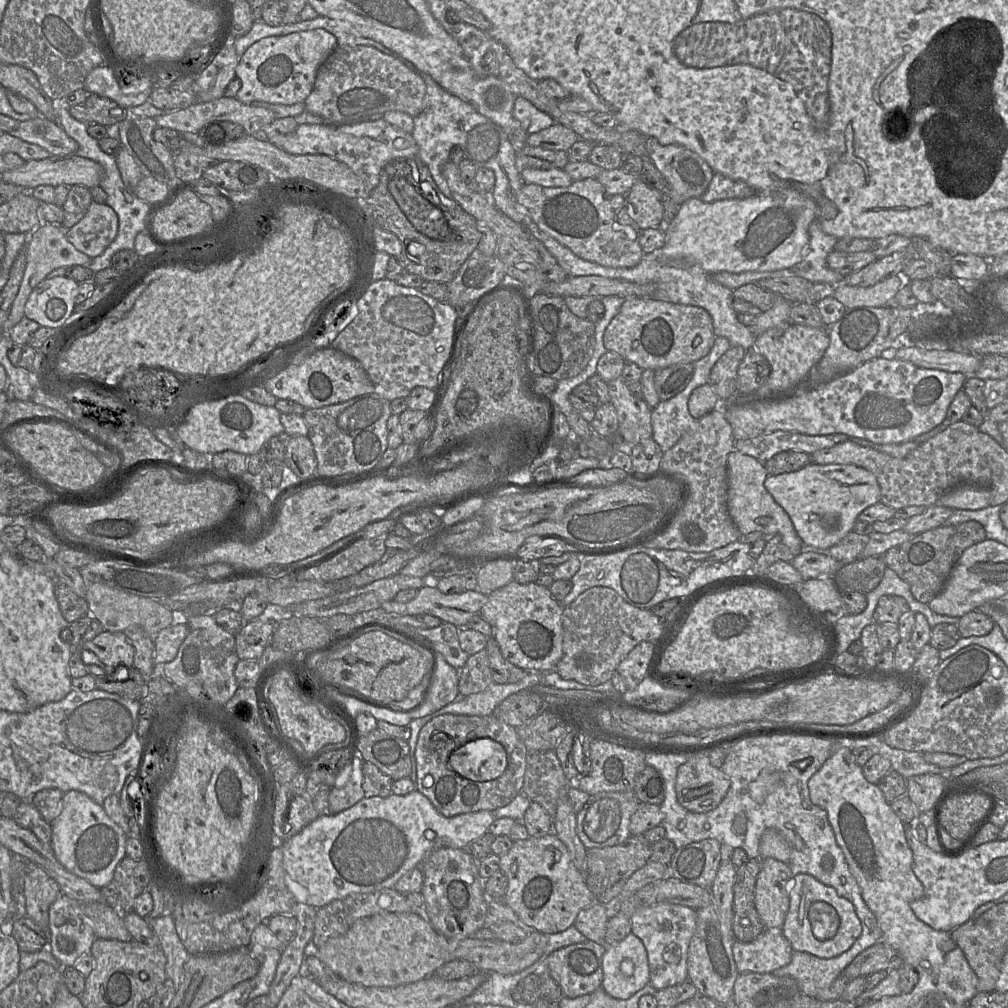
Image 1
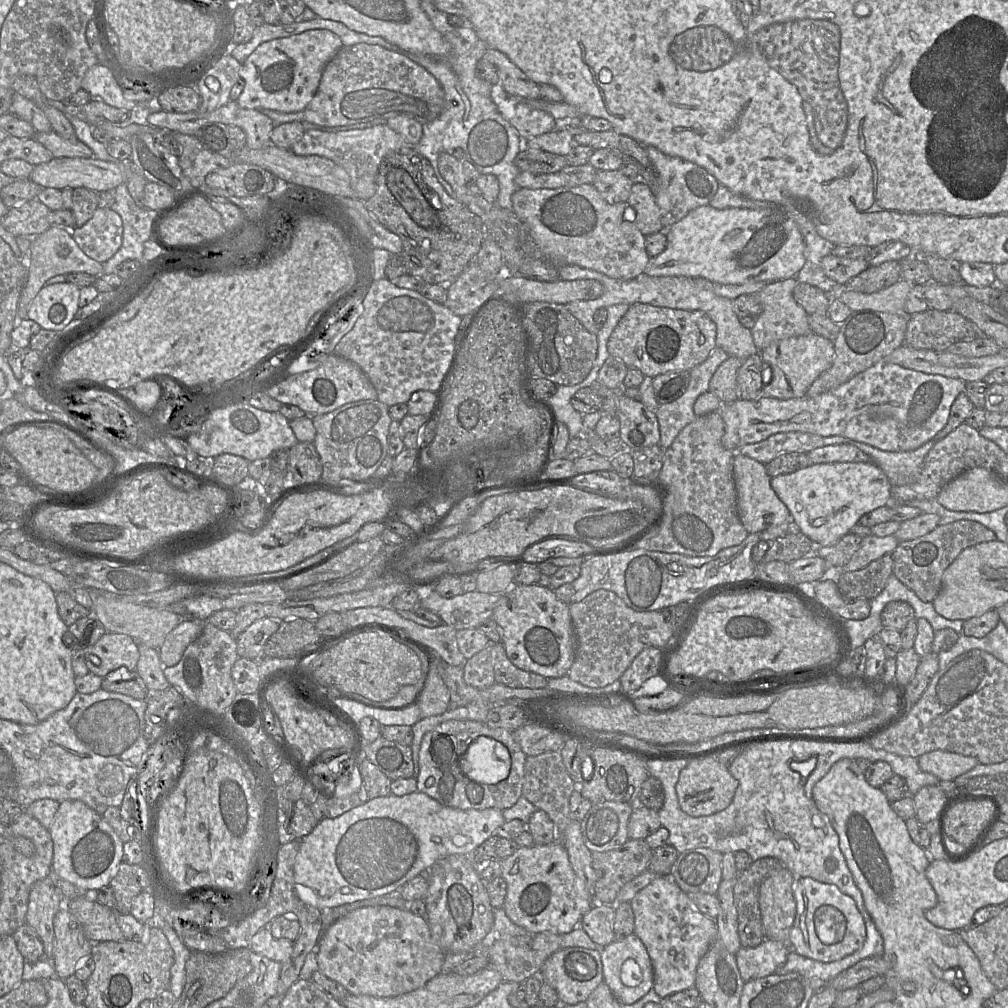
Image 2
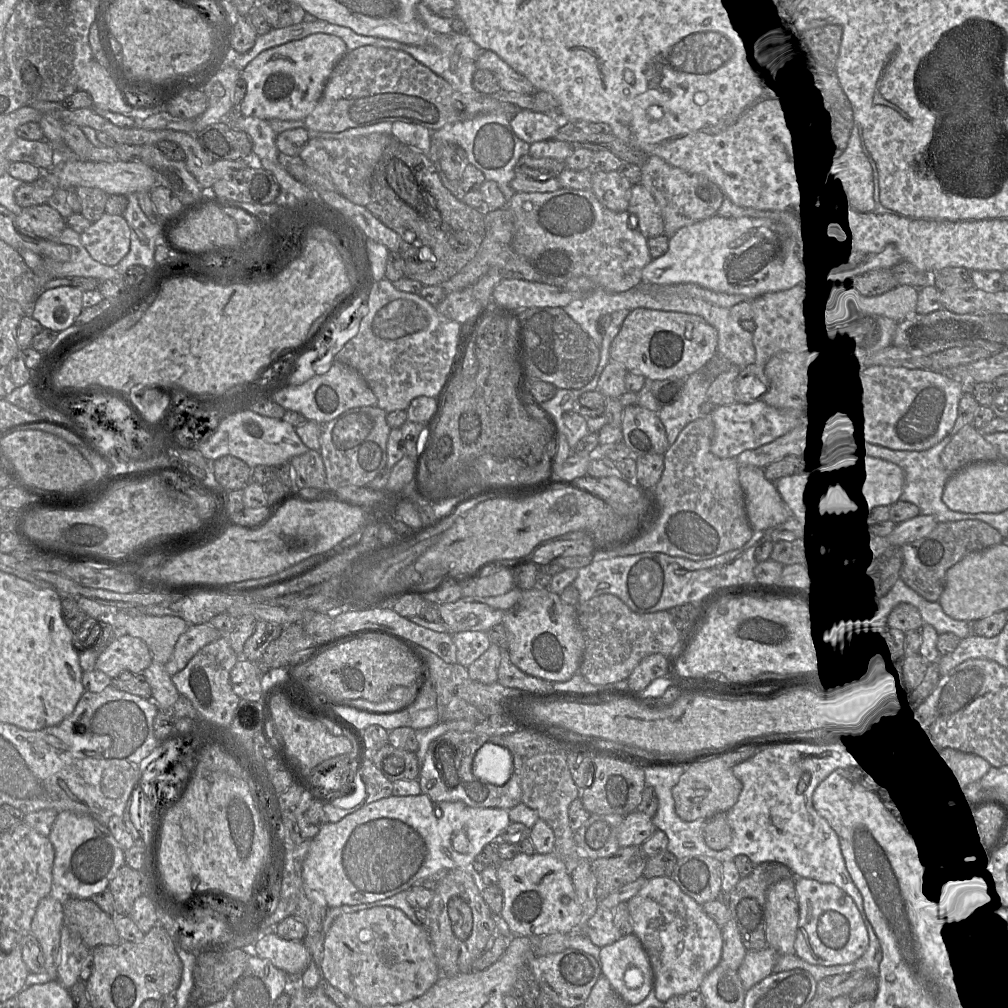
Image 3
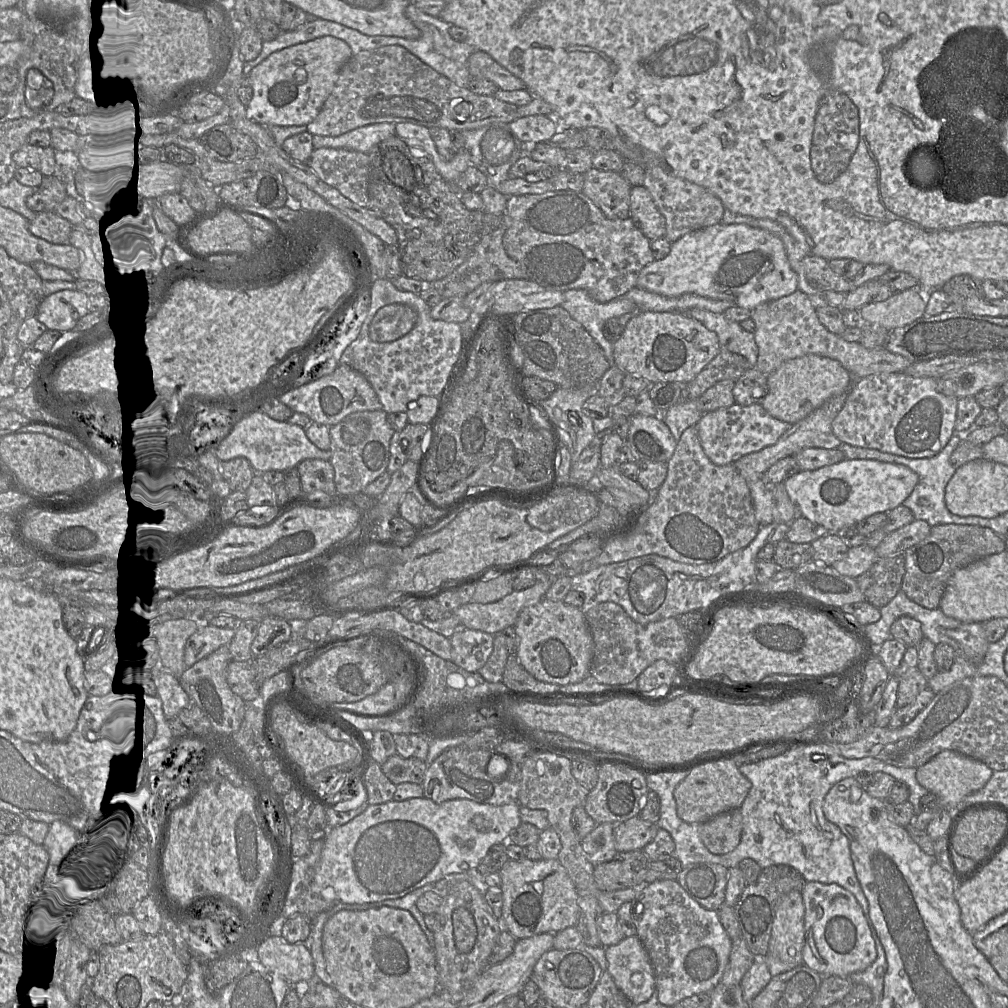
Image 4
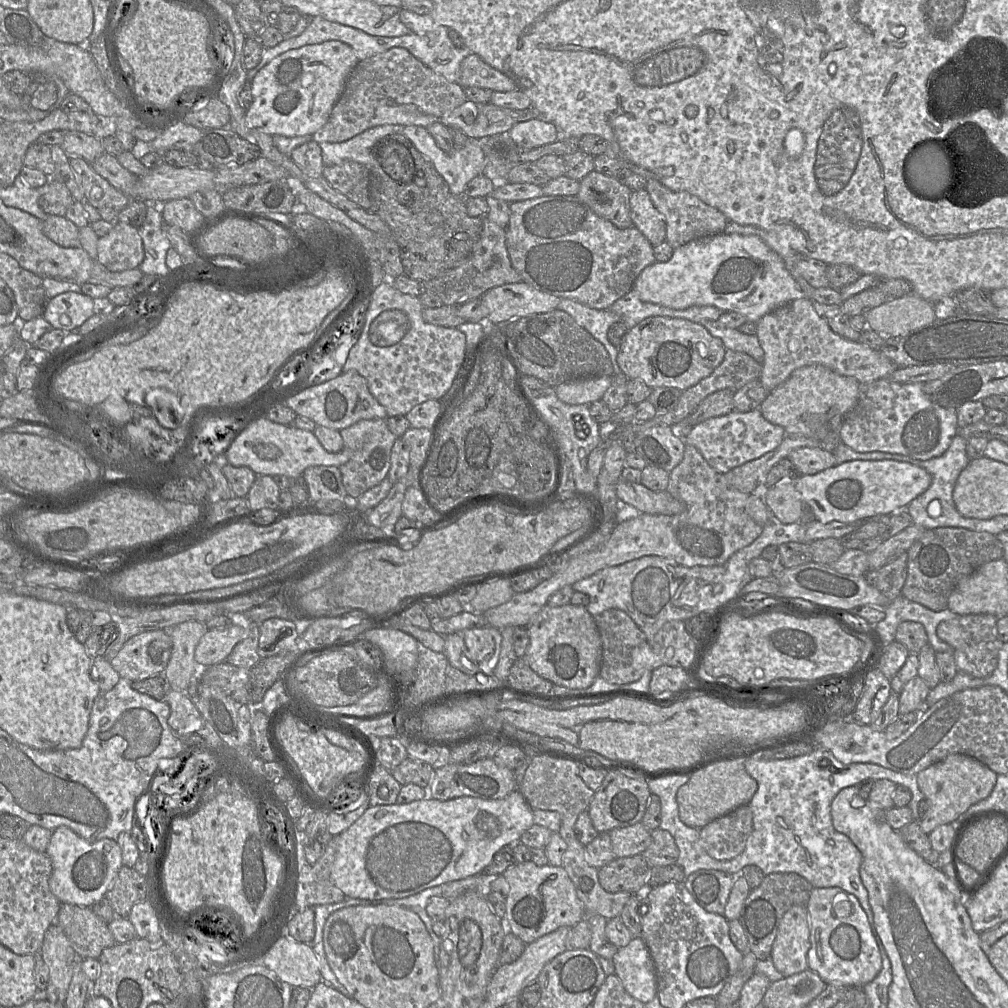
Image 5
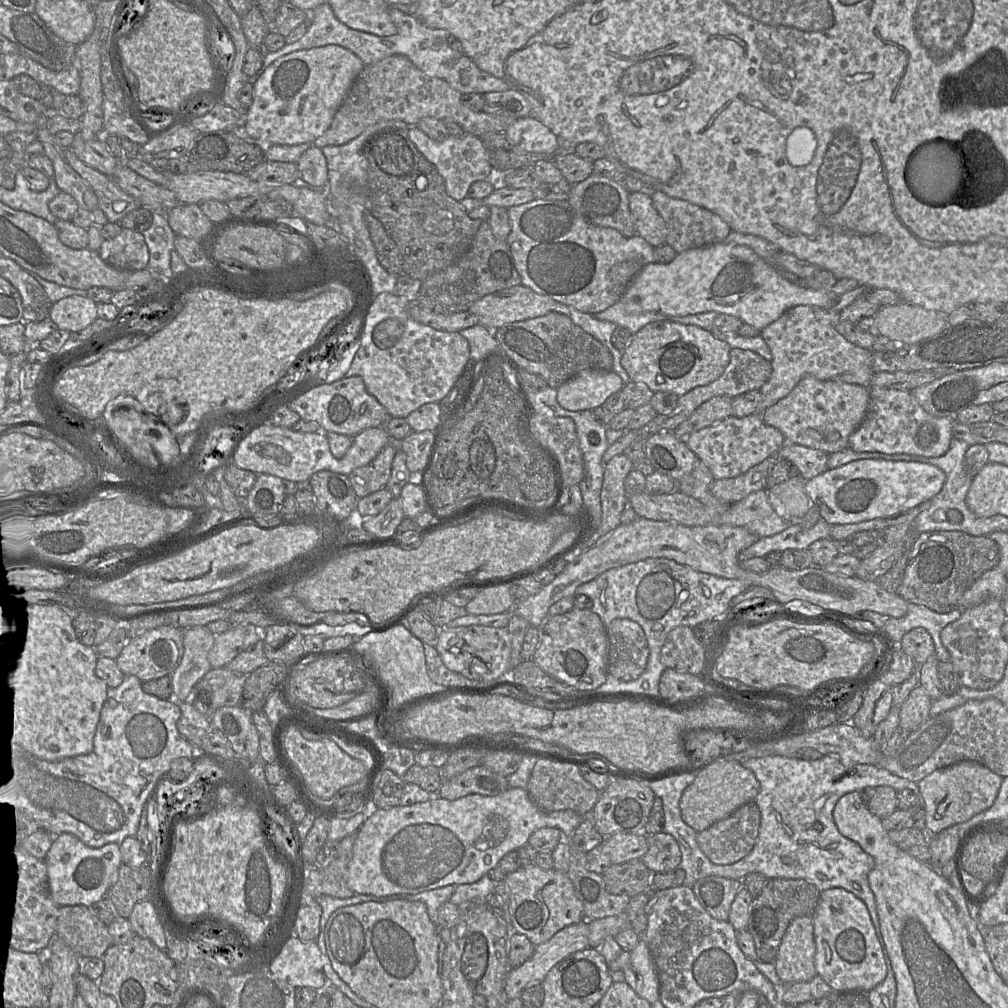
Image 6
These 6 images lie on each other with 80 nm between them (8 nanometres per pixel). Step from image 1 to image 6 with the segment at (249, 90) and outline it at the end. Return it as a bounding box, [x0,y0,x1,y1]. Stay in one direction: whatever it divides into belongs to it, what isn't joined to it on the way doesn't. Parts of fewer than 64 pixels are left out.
[243,44,364,145]

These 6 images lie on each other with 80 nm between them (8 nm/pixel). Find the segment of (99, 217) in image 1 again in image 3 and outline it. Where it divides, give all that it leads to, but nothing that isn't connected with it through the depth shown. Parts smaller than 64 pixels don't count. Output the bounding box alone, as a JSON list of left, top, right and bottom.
[80,212,130,266]

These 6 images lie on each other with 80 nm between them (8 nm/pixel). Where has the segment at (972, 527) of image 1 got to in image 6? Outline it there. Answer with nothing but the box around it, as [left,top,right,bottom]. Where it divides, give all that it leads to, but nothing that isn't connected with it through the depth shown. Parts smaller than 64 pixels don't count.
[898,531,1000,613]

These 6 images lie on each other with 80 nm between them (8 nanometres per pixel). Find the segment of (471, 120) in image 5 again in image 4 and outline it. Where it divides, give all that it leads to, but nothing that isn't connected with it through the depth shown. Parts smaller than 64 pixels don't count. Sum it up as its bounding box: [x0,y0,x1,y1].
[307,45,553,136]

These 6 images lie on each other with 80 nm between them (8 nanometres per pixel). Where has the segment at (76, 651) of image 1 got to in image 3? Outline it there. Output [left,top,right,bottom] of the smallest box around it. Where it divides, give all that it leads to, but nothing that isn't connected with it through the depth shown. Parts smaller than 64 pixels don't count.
[95,635,152,679]

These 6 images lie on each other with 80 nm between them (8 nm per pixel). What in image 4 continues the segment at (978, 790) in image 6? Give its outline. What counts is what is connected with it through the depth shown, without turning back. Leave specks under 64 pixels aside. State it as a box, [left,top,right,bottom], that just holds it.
[910,750,993,831]

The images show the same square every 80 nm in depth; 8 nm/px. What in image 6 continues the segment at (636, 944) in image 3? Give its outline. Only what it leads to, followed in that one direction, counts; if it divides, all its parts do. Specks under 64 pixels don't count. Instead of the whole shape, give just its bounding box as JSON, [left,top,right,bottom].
[623,940,660,1003]

